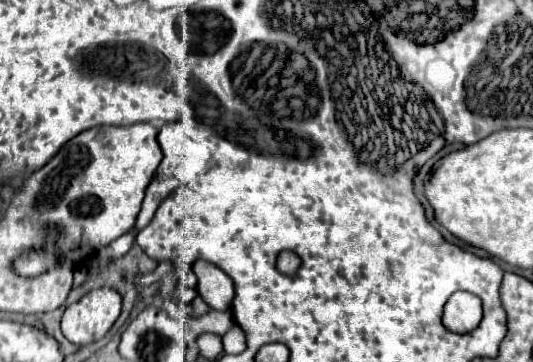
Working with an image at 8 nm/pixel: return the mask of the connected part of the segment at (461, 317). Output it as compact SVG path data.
M456 292L444 306L442 322L452 332L470 332L482 320L482 302L468 292Z

